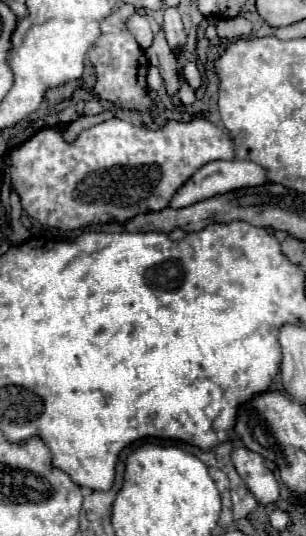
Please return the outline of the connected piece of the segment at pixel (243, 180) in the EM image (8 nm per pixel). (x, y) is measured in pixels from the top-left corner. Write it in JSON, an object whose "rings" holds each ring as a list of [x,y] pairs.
{"rings":[[[216,160],[204,164],[170,200],[172,208],[192,206],[204,198],[266,182],[266,170],[246,160]]]}

